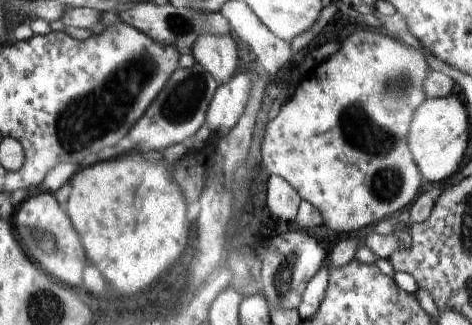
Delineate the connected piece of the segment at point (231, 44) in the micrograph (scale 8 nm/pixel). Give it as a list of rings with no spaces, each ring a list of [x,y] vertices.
[[[202,34],[191,49],[191,54],[212,75],[219,87],[226,85],[238,68],[236,43],[229,34]]]

